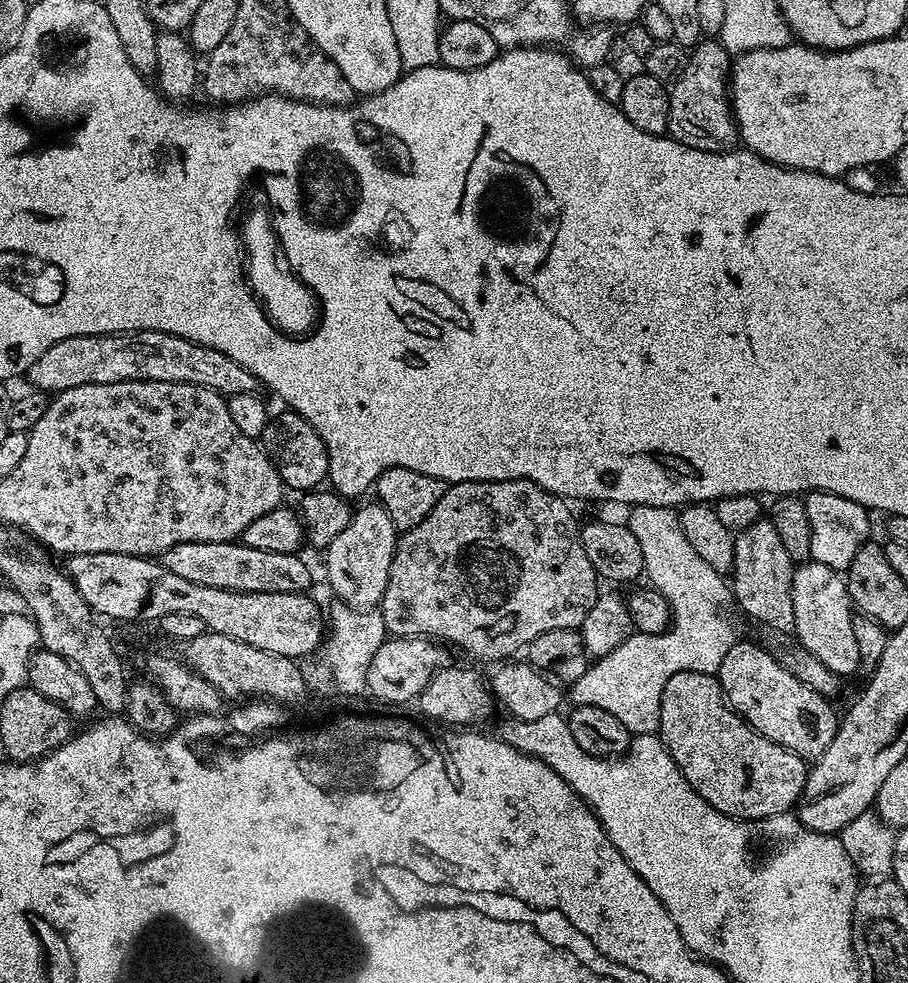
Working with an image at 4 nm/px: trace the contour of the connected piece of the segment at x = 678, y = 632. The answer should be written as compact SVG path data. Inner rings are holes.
M638 504L629 512L632 513L626 517L626 523L630 534L638 538L638 546L642 546L644 576L666 598L672 621L669 629L658 635L632 633L610 654L589 663L582 678L570 685L571 703L598 706L606 714L614 714L631 735L655 735L660 729L661 696L666 682L682 672L717 675L738 636L716 601L726 592L725 577L714 566L702 562L694 546L686 542L679 511Z

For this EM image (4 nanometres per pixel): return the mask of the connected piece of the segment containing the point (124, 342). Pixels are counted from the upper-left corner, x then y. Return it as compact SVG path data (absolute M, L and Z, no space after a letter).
M115 332L105 336L62 338L62 342L50 346L38 362L28 367L26 377L33 389L47 394L65 392L74 386L127 380L193 384L219 392L225 398L256 392L258 388L256 375L246 370L246 366L238 366L238 362L222 354L222 350L195 344L165 332Z

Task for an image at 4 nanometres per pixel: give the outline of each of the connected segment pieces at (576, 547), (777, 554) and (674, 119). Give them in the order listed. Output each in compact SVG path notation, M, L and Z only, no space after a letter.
M464 480L461 484L445 487L442 498L438 498L438 506L434 506L430 514L426 514L426 518L418 522L418 526L403 533L396 541L396 552L390 562L390 578L378 605L378 611L384 619L385 633L393 637L427 636L449 645L457 644L470 659L495 665L515 657L512 655L519 648L520 651L527 649L528 643L538 638L538 634L546 634L546 630L579 629L586 614L590 614L590 606L594 606L596 601L598 577L594 566L590 566L590 558L586 558L586 550L582 550L581 525L576 524L576 516L571 507L573 505L565 497L555 496L550 490L529 480Z
M761 518L735 533L732 542L732 571L730 592L736 595L740 608L752 620L773 628L776 632L791 633L794 629L794 598L792 597L792 574L794 563L782 546L781 535L774 522Z
M701 39L700 43L691 49L688 64L680 77L671 81L668 88L667 135L686 146L707 152L727 152L737 147L736 118L732 114L730 103L730 55L719 39Z

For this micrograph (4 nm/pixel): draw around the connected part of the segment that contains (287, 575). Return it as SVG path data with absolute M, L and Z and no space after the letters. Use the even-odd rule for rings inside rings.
M182 542L178 546L170 546L159 557L160 564L166 570L179 574L189 582L198 582L200 586L218 586L218 590L234 590L235 592L308 592L312 584L312 572L300 561L296 554L274 554L274 550L254 550L254 546L246 546L243 542Z

